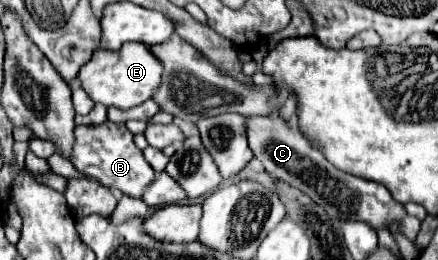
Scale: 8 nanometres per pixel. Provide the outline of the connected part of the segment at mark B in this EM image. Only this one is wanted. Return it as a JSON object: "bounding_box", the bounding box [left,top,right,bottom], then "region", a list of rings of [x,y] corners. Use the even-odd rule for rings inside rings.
{"bounding_box":[70,121,156,197],"region":[[[104,121],[100,125],[78,125],[74,129],[74,147],[70,155],[70,163],[90,179],[96,179],[102,187],[118,189],[128,197],[142,197],[144,189],[156,177],[154,169],[146,163],[142,151],[134,145],[132,133],[126,125]]]}

